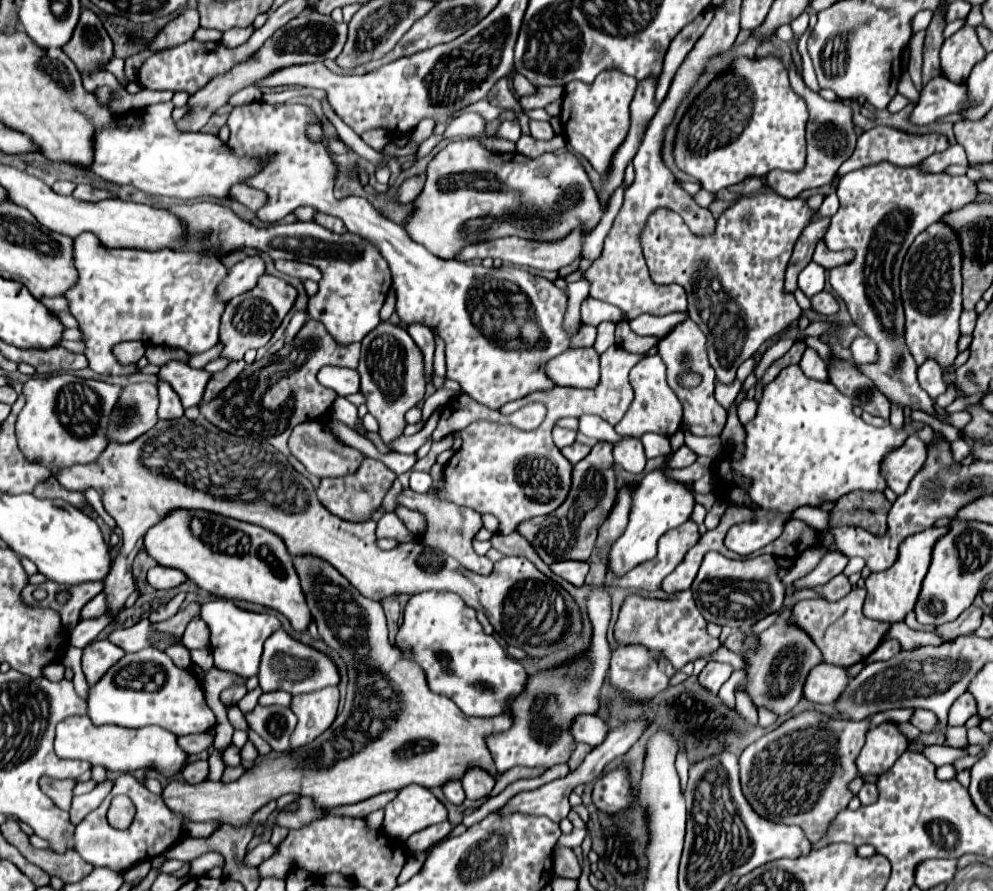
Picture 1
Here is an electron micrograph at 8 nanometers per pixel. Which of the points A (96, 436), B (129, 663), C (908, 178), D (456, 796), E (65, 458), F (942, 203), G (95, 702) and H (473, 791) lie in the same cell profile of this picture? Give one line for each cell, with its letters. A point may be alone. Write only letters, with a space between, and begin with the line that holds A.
A E
B G
C F
D
H

